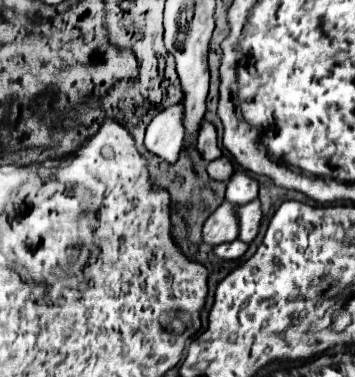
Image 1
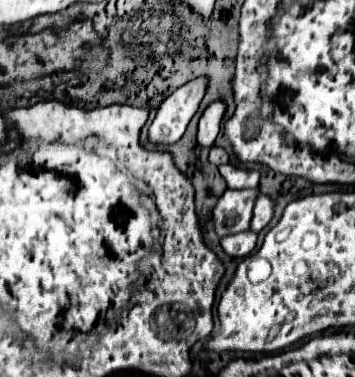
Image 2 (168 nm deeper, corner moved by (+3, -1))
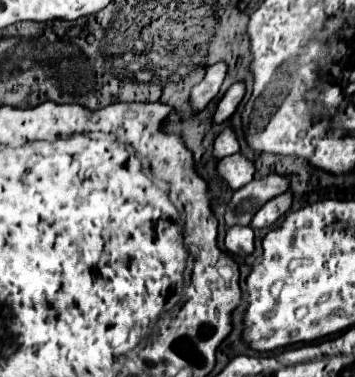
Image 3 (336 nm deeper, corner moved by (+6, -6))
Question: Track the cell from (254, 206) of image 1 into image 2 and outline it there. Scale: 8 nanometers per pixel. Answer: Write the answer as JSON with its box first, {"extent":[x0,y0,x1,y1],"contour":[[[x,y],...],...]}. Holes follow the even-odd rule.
{"extent":[251,195,273,233],"contour":[[[257,195],[255,199],[255,209],[253,209],[253,221],[251,221],[251,231],[259,233],[273,217],[273,201],[267,195]]]}

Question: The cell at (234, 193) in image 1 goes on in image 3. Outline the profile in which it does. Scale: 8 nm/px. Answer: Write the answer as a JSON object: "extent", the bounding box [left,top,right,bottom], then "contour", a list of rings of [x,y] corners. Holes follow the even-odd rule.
{"extent":[218,152,254,190],"contour":[[[238,152],[234,156],[226,156],[218,162],[218,174],[230,184],[232,190],[238,190],[254,178],[254,162],[244,158]]]}

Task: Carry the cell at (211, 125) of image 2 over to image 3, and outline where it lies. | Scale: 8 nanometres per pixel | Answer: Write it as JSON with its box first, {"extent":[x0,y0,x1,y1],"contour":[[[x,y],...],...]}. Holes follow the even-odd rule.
{"extent":[214,82,246,124],"contour":[[[236,82],[234,86],[230,86],[230,90],[218,102],[218,108],[216,108],[216,114],[214,114],[214,122],[216,124],[222,124],[224,120],[228,120],[236,112],[236,108],[242,102],[244,94],[246,94],[244,82]]]}

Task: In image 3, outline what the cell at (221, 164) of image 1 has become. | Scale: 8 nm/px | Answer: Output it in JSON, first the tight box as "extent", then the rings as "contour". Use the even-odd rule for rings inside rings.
{"extent":[214,126,240,158],"contour":[[[226,126],[218,138],[214,140],[214,154],[218,158],[224,158],[224,156],[230,156],[230,154],[236,154],[240,150],[240,144],[238,144],[238,138],[232,130],[232,126]]]}

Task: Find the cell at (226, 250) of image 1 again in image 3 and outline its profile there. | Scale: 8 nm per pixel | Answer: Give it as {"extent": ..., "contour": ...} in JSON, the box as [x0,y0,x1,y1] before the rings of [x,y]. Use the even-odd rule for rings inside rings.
{"extent":[226,226,254,256],"contour":[[[232,226],[226,234],[226,248],[236,256],[254,252],[254,232],[250,226]]]}

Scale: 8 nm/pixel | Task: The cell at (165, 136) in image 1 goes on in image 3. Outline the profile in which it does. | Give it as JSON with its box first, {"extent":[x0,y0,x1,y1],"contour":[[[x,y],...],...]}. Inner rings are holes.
{"extent":[190,62,228,110],"contour":[[[218,62],[218,64],[208,68],[204,80],[192,90],[190,100],[192,100],[194,110],[202,110],[218,94],[220,86],[222,86],[222,82],[226,78],[226,72],[228,72],[228,64],[226,62]]]}

